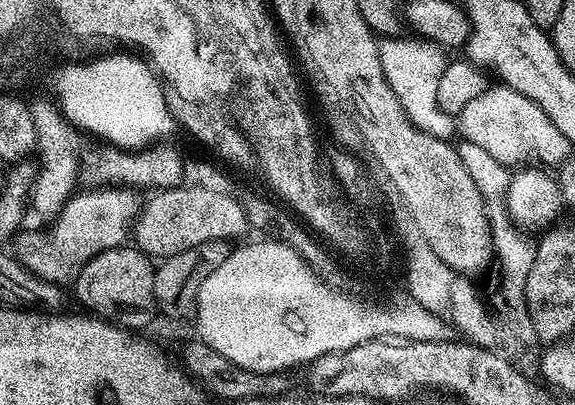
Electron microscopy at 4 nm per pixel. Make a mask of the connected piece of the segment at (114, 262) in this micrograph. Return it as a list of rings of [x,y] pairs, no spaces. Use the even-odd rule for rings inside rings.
[[[137,246],[104,250],[96,254],[96,258],[92,258],[88,266],[84,266],[84,270],[80,270],[80,274],[74,279],[72,291],[75,298],[87,308],[87,313],[97,314],[102,318],[114,318],[117,312],[153,309],[155,267],[155,261]]]

